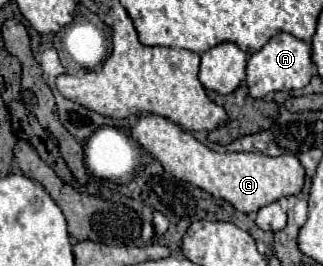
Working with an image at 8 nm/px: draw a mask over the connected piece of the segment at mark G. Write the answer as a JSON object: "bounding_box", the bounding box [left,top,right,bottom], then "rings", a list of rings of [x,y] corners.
{"bounding_box":[132,114,304,212],"rings":[[[148,114],[132,128],[132,136],[164,166],[168,174],[182,182],[190,182],[216,198],[230,202],[240,212],[258,212],[262,206],[276,202],[280,196],[300,194],[304,184],[304,166],[296,156],[266,156],[258,152],[226,152],[218,154],[198,142],[176,122]]]}

